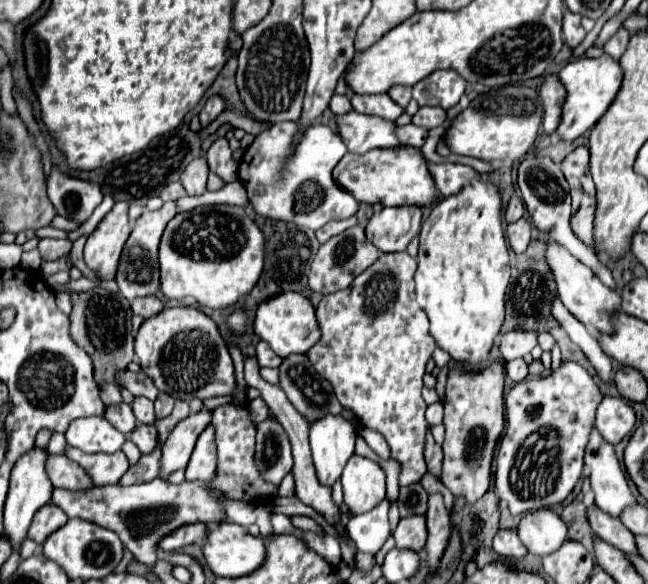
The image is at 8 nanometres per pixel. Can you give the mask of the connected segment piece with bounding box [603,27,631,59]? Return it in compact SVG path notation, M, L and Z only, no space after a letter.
M619 27L619 29L615 31L615 35L603 45L605 53L609 53L613 59L619 59L619 57L625 53L625 49L627 49L629 37L631 37L631 33L629 33L625 27Z

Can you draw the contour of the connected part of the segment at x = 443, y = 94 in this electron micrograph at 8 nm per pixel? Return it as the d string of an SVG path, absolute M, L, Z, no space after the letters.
M451 69L435 71L417 85L413 85L413 99L419 107L425 105L439 105L439 107L453 107L459 103L461 95L465 93L465 79Z

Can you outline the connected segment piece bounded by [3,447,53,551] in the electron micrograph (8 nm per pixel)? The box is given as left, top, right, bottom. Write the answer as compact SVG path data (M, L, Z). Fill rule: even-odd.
M33 447L29 449L29 453L21 455L11 471L11 485L9 485L9 495L5 501L5 537L11 541L13 549L19 551L23 539L27 537L27 529L31 525L33 515L49 503L51 493L53 493L53 485L49 481L47 475L47 457L49 453L41 447Z

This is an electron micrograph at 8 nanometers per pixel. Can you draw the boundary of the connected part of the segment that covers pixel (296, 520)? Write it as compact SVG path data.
M293 515L290 517L292 524L304 531L321 532L323 528L312 518L304 515Z

